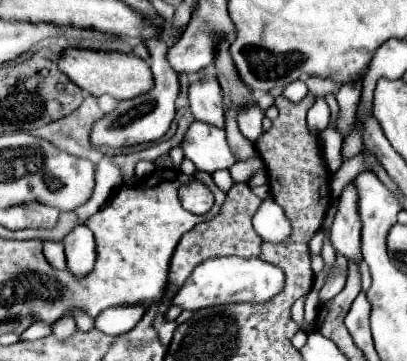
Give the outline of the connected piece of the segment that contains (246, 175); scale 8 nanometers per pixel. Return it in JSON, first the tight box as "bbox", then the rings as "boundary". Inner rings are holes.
{"bbox":[230,159,256,183],"boundary":[[[256,159],[246,161],[246,163],[234,163],[234,165],[230,167],[230,175],[232,175],[234,183],[244,183],[244,181],[248,181],[254,173],[256,173]]]}

